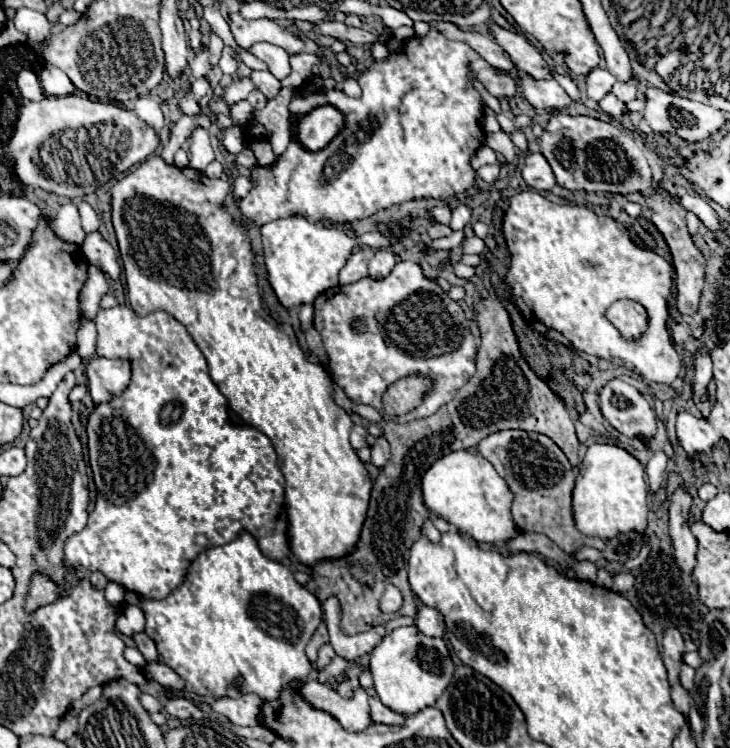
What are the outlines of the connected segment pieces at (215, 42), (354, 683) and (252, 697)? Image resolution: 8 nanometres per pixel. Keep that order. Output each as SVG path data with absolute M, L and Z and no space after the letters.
M211 30L211 36L209 36L209 52L211 52L211 64L217 64L219 56L221 56L221 50L223 50L223 40Z
M346 678L339 684L337 692L340 696L349 698L352 696L353 691L359 686L358 678Z
M245 694L241 698L219 698L213 702L213 710L235 726L257 726L261 704L263 700L257 694Z

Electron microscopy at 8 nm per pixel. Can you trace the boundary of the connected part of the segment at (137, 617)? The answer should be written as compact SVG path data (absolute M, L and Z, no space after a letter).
M127 606L119 618L117 618L117 630L125 636L135 636L139 632L145 632L145 618L143 618L143 612L141 608L137 606Z

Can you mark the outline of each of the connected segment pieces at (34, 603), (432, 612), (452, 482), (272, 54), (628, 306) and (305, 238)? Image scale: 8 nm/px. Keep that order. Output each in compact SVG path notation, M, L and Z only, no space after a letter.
M35 574L33 580L31 580L31 590L29 590L29 596L27 596L25 610L33 612L37 606L53 602L61 592L63 592L63 588L57 586L55 582L51 582L47 576Z
M421 606L417 616L415 616L415 626L425 636L443 636L443 618L435 608Z
M459 450L445 454L425 472L421 486L425 506L477 542L497 544L519 534L519 528L511 516L511 488L507 488L507 482L495 472L493 464L477 452Z
M257 42L255 46L249 48L249 52L253 56L257 56L259 60L263 60L267 66L269 66L269 72L283 80L285 76L289 76L291 68L289 68L289 54L283 50L283 48L277 48L273 44L267 44L267 42Z
M617 300L607 308L607 320L628 340L638 339L647 329L645 310L633 300Z
M289 216L261 226L265 266L269 284L285 308L299 304L313 304L313 300L337 286L337 274L353 252L355 240L341 228L317 224L303 216Z

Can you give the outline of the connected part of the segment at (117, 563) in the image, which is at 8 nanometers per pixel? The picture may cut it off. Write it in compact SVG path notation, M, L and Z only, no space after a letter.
M118 305L109 310L99 310L97 318L97 354L99 356L107 356L107 358L125 358L131 362L131 382L125 388L125 392L121 396L117 396L115 400L107 402L107 404L95 404L95 410L91 412L89 420L87 420L87 436L89 436L89 464L93 470L93 480L97 486L97 502L95 502L95 510L89 514L89 522L85 526L83 532L75 534L71 538L71 542L65 542L65 560L69 564L79 564L85 566L87 570L101 570L109 580L121 584L123 588L129 588L131 592L137 592L145 598L165 598L171 594L173 588L177 588L187 572L187 566L191 564L191 560L203 552L205 548L211 546L219 546L219 544L227 544L231 540L235 540L239 536L239 532L247 530L249 534L253 534L261 546L261 550L281 562L289 556L289 540L287 540L287 512L285 512L285 504L283 504L283 488L285 488L285 478L279 472L279 464L277 464L277 454L275 448L271 444L271 440L267 440L267 436L263 436L263 432L259 432L257 428L251 428L248 425L234 425L229 422L229 404L227 398L219 392L219 388L211 382L209 372L207 372L207 362L203 358L203 354L199 352L195 340L191 338L191 334L187 332L187 328L175 320L171 314L157 310L151 312L147 316L139 316L135 314L133 308L129 306Z

